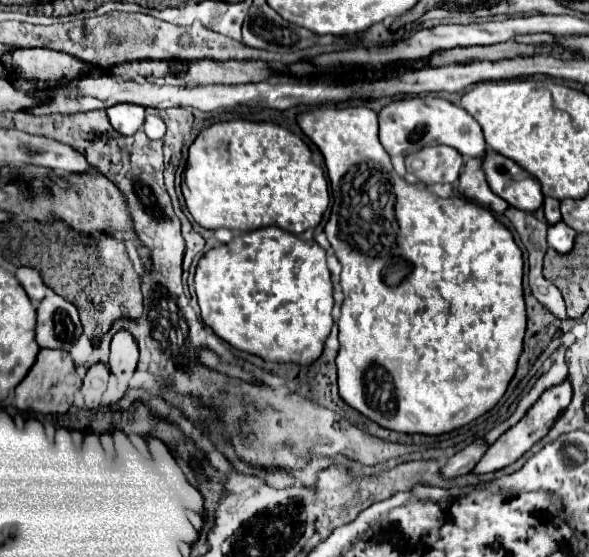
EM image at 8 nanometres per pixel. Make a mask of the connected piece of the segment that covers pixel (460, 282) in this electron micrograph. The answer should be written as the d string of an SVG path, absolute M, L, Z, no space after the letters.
M364 104L322 106L312 112L300 114L298 124L302 132L320 148L326 170L328 170L332 196L334 196L332 216L324 232L338 262L342 264L340 286L342 286L342 292L346 294L342 302L342 310L340 310L340 320L338 320L340 350L336 356L336 366L338 366L340 396L346 400L348 406L356 408L360 414L396 432L444 434L454 428L466 426L468 422L488 412L502 398L502 394L508 388L508 382L512 380L516 372L518 358L522 352L522 340L524 340L524 330L526 330L526 306L524 306L524 296L522 296L522 252L518 244L514 242L512 232L502 222L498 222L490 214L490 210L486 210L484 206L476 202L470 202L460 196L440 198L428 188L422 188L418 184L408 184L404 178L400 178L396 170L392 168L388 152L382 148L378 140L378 116L368 106Z

